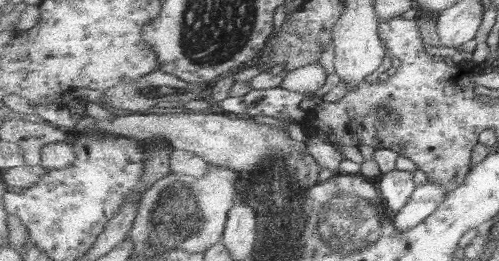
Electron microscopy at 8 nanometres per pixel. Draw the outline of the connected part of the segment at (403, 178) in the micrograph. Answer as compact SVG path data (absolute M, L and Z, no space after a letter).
M394 170L383 174L380 184L380 195L384 197L393 215L398 214L410 201L416 183L410 171Z

